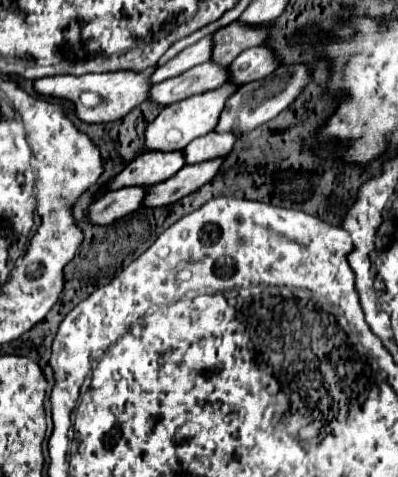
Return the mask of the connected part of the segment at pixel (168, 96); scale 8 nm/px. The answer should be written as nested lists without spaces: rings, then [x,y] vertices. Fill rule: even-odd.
[[[201,63],[189,71],[185,71],[179,77],[167,79],[163,83],[157,83],[151,87],[151,101],[157,101],[161,105],[171,105],[181,99],[187,99],[197,93],[213,91],[221,87],[227,81],[227,67],[219,67],[217,63]]]

